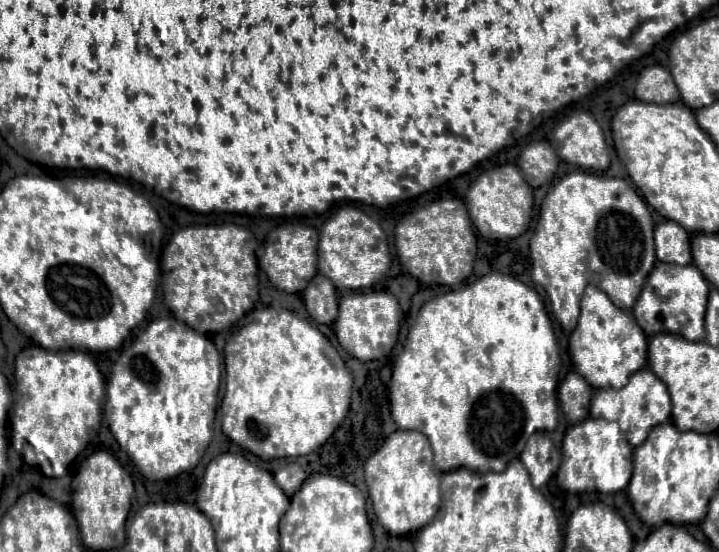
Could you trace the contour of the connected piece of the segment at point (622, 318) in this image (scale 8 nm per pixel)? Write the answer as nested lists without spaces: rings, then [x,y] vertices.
[[[589,284],[581,298],[581,316],[569,338],[569,352],[581,376],[593,388],[623,388],[629,376],[647,364],[647,336],[641,332],[633,316],[617,308],[605,292]]]

